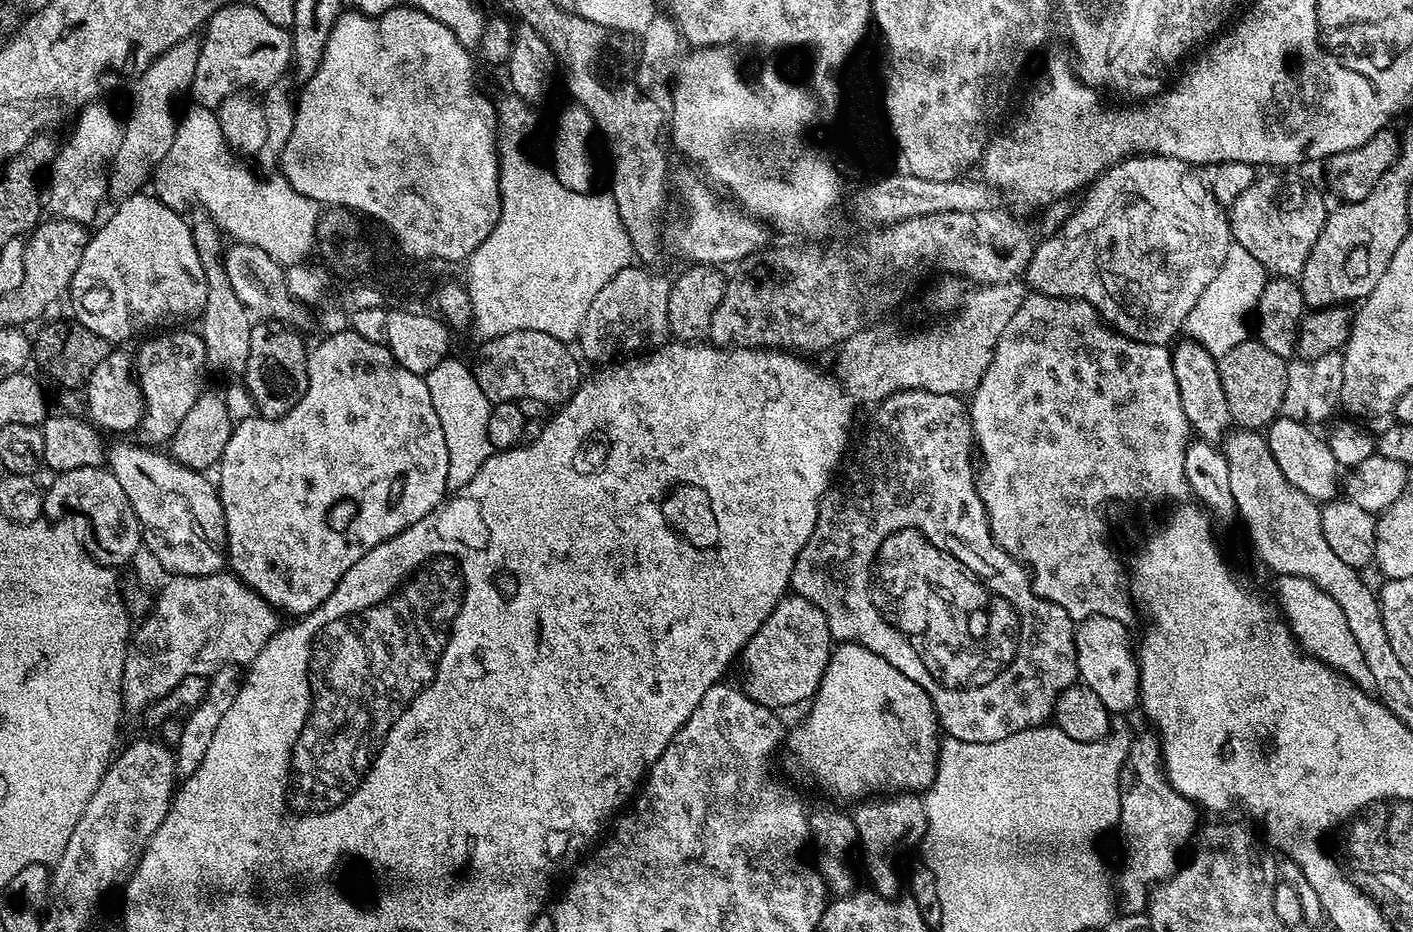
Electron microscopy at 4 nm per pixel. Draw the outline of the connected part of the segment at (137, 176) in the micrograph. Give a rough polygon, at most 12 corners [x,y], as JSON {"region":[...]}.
{"region":[[200,40],[170,46],[134,81],[109,193],[139,193],[176,132]]}

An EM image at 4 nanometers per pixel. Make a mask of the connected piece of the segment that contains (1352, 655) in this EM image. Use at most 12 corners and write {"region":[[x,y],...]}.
{"region":[[1281,575],[1296,643],[1362,691],[1374,677],[1342,609],[1315,582]]}

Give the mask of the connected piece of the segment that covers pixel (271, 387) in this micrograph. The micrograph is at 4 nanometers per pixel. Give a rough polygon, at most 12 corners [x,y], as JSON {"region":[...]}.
{"region":[[253,323],[242,379],[265,417],[308,389],[297,329]]}

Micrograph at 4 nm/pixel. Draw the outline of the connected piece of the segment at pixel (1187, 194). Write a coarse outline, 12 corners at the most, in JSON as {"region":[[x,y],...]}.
{"region":[[1120,160],[1031,291],[1169,345],[1232,243],[1193,165]]}

